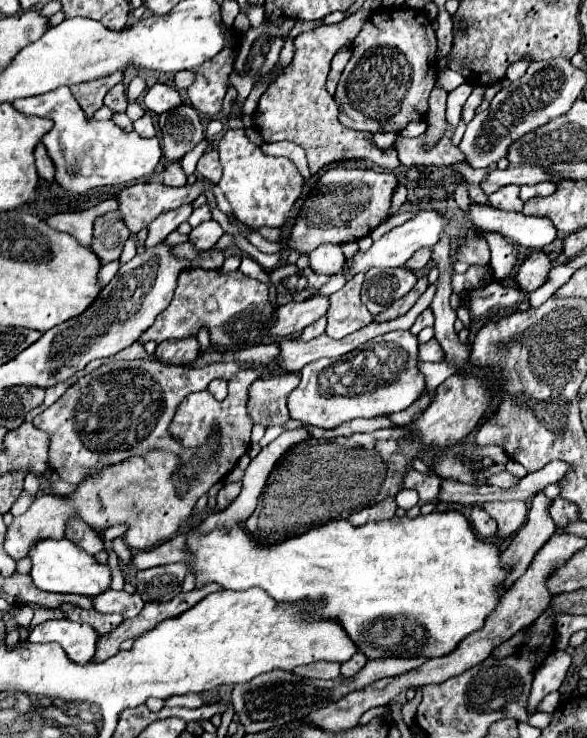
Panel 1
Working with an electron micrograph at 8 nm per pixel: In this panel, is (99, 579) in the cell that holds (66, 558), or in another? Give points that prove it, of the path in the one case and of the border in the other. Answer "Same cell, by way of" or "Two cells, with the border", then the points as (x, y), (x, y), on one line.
Same cell, by way of (80, 575)

